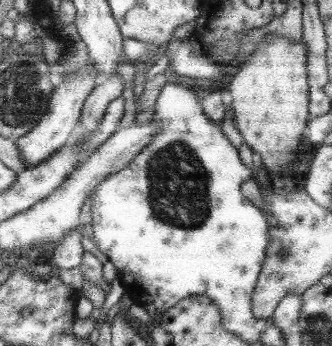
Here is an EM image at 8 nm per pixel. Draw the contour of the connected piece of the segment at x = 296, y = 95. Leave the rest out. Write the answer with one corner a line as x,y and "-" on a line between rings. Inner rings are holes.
276,33
269,42
260,45
258,49
246,59
234,66
234,79
230,82
229,90
232,94
232,111
234,123
240,132
243,145
252,149
262,157
262,164
268,172
283,175
291,167
296,157
298,145
309,121
309,85
306,73
306,45
303,42
294,43
288,37
280,37

